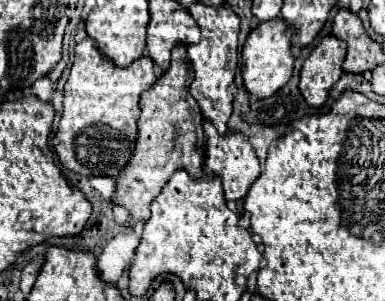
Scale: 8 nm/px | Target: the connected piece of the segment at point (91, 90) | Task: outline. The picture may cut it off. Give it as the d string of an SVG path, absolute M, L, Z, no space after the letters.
M89 35L77 43L73 67L63 91L63 115L57 133L51 135L59 161L85 177L119 175L133 157L137 145L141 91L155 81L157 75L151 57L139 57L129 67L117 67L97 49L97 43Z

